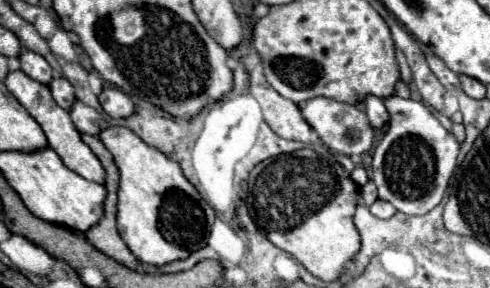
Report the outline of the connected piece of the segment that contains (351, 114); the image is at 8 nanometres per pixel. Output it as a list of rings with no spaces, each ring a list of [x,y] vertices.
[[[312,98],[300,106],[300,112],[302,112],[304,120],[318,132],[320,140],[326,146],[330,146],[334,152],[346,154],[346,156],[360,156],[362,152],[370,150],[372,136],[374,136],[372,126],[368,122],[368,116],[360,114],[352,104],[336,102],[330,98]]]

